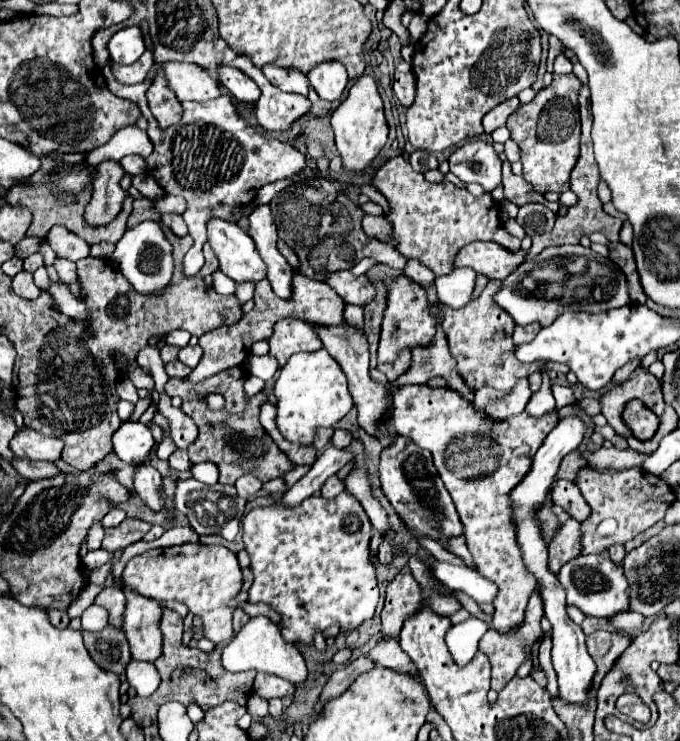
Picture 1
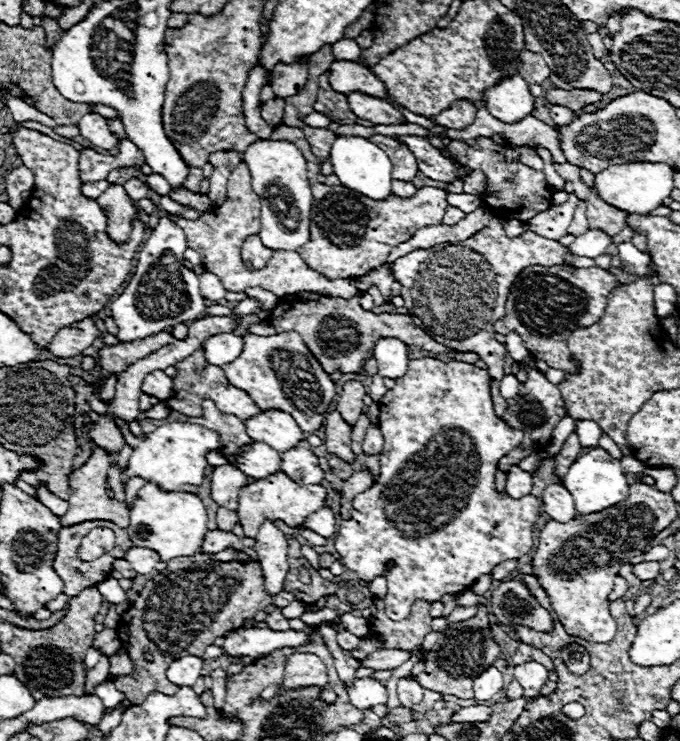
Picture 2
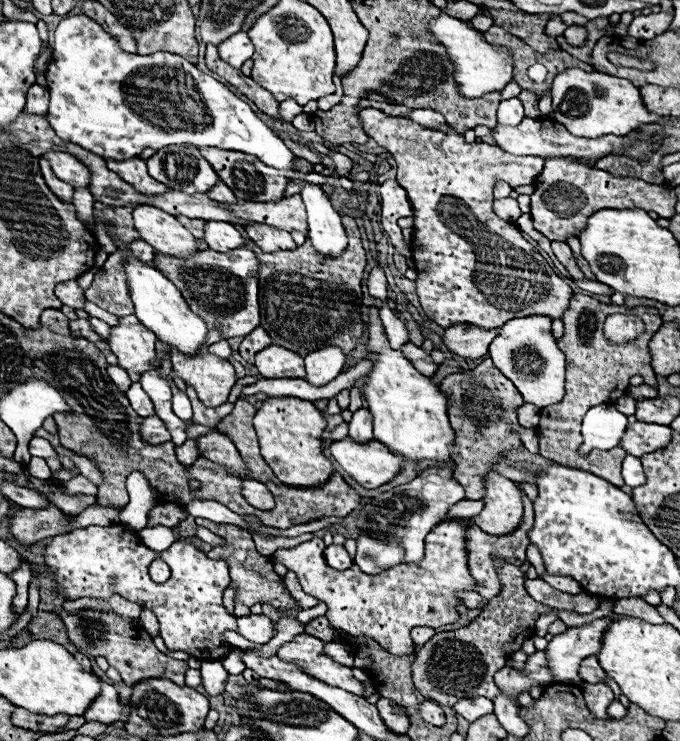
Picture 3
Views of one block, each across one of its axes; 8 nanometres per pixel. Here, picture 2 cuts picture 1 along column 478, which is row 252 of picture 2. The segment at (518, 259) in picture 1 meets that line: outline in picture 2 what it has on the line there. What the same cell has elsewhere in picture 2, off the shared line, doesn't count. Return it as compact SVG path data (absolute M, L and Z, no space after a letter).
M254 234L252 238L246 238L244 240L244 246L242 246L242 260L246 262L248 268L264 268L264 264L272 258L272 250L266 248L260 238Z

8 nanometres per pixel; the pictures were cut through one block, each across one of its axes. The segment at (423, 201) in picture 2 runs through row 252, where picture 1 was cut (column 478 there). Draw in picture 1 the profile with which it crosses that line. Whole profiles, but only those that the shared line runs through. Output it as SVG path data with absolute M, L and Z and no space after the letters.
M490 280L486 290L480 294L478 300L468 302L468 306L452 310L448 306L442 306L442 326L448 336L450 352L458 360L458 372L466 380L466 384L474 390L482 386L498 388L508 392L520 376L528 376L528 370L522 362L514 356L514 320L508 316L496 302L494 294L500 290L500 280Z

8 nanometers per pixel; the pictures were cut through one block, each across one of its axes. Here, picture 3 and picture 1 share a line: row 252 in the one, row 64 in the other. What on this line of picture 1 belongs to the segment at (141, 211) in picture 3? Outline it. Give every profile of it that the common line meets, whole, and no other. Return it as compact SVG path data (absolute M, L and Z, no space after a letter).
M168 62L160 66L166 72L170 88L176 92L176 96L184 102L208 102L216 96L222 96L220 84L214 76L210 76L206 70L202 70L196 64L186 62Z

